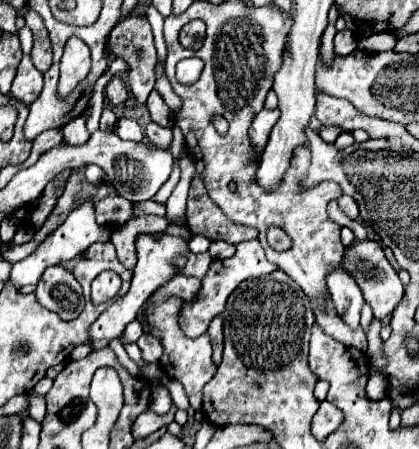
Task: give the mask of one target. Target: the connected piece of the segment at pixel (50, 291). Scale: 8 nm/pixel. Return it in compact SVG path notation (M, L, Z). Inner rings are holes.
M51 266L43 272L35 296L41 302L41 306L57 312L63 320L77 318L85 306L79 282L63 266Z

